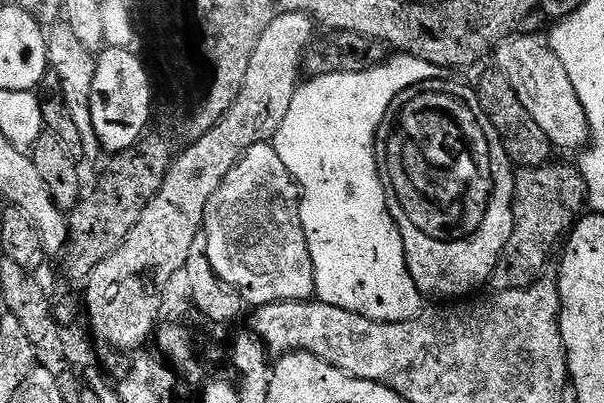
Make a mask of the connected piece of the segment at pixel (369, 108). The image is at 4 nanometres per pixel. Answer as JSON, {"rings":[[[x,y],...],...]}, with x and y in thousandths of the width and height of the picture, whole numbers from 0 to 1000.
{"rings":[[[651,134],[636,156],[626,161],[624,169],[611,171],[601,181],[558,179],[507,196],[493,216],[492,231],[482,243],[482,273],[475,273],[475,293],[469,293],[469,303],[452,337],[449,355],[452,370],[462,382],[462,395],[469,400],[469,412],[475,412],[478,434],[485,439],[485,447],[498,471],[498,548],[502,551],[502,581],[508,591],[508,620],[515,620],[515,650],[522,670],[522,734],[523,742],[535,747],[541,759],[561,759],[561,769],[581,769],[581,779],[601,779],[601,789],[614,789],[621,799],[667,799],[669,794],[687,789],[700,769],[697,722],[687,710],[687,700],[674,670],[674,640],[667,620],[664,576],[647,541],[644,514],[641,511],[637,462],[627,414],[626,357],[631,308],[637,300],[637,285],[644,280],[644,270],[652,258],[659,256],[667,223],[709,199],[722,199],[732,186],[732,179],[732,169],[720,164],[714,154],[700,154],[685,139]]]}

